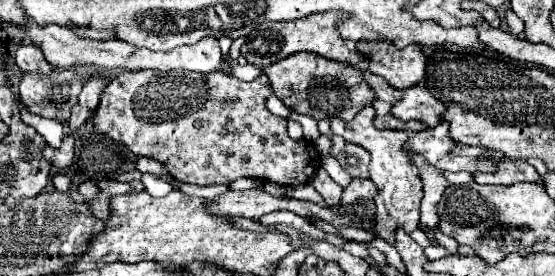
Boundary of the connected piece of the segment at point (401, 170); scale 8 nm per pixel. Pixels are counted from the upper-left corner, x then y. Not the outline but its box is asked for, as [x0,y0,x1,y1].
[330,105,422,243]

